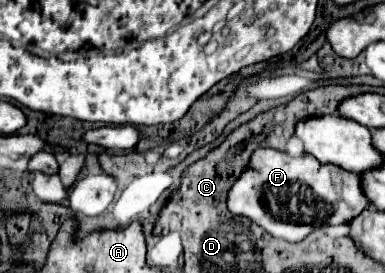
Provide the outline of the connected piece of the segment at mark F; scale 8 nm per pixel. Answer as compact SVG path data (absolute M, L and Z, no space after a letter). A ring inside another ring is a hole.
M258 148L252 154L248 170L234 182L228 196L232 214L248 216L274 238L288 242L300 242L320 226L350 224L368 206L360 174L320 164L314 156L292 158L272 148Z

